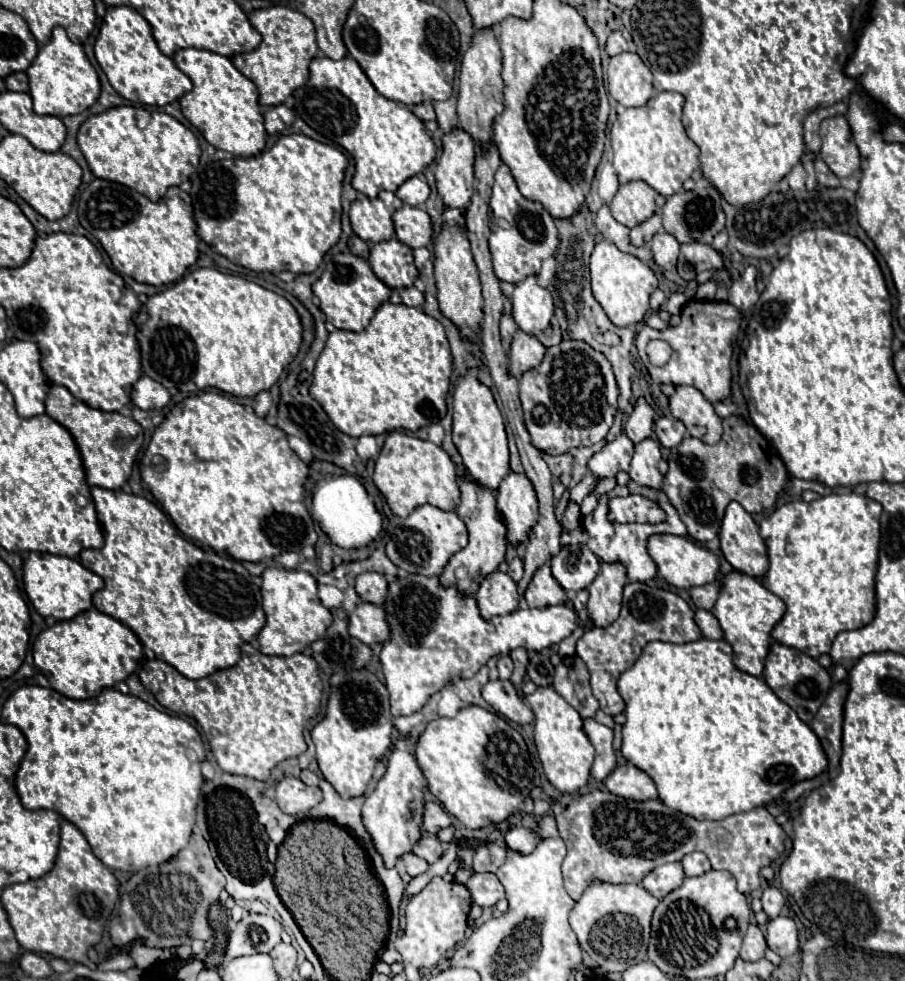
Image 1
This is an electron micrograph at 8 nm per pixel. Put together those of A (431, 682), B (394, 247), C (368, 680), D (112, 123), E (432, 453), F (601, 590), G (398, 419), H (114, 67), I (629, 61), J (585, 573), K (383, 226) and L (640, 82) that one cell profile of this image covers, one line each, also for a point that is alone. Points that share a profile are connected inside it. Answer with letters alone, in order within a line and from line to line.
A
B
C
D
E
F
G
H
I L
J
K

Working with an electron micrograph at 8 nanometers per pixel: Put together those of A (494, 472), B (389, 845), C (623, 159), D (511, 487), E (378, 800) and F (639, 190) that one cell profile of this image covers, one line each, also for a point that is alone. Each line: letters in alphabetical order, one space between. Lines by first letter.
A
B E
C
D
F

